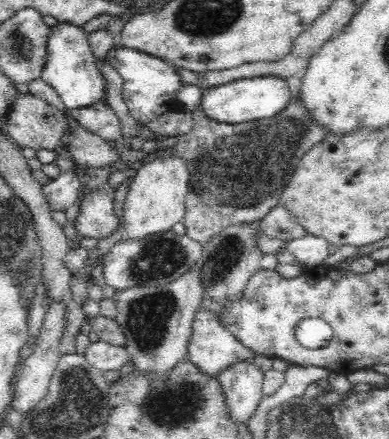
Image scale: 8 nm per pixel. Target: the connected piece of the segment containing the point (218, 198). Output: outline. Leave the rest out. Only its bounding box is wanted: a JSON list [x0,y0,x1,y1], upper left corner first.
[173,100,326,244]

